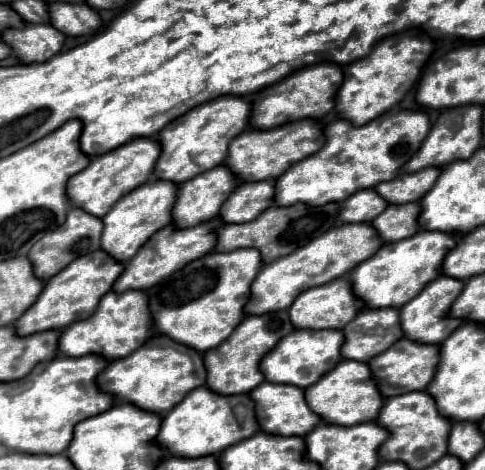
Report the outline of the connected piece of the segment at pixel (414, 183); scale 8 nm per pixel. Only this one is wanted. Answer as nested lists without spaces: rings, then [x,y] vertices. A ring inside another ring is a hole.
[[[428,167],[416,173],[398,173],[392,181],[376,185],[376,193],[384,197],[388,203],[410,203],[420,201],[424,193],[432,187],[432,181],[440,175],[440,169]]]

